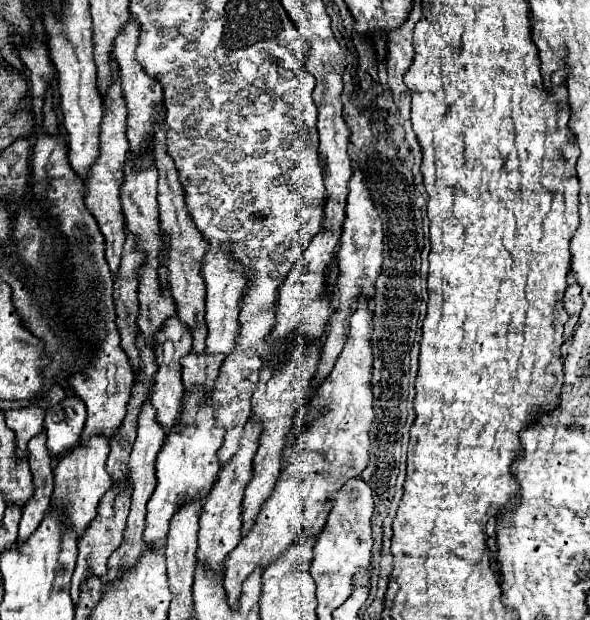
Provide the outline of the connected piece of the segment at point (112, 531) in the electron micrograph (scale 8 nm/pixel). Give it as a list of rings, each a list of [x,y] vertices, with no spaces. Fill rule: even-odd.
[[[127,482],[113,484],[109,488],[109,492],[105,492],[105,496],[101,498],[101,502],[97,506],[95,520],[91,520],[89,528],[79,536],[79,542],[77,542],[79,556],[77,556],[77,566],[75,566],[75,574],[73,574],[73,580],[71,580],[71,598],[73,598],[73,602],[79,600],[79,586],[87,576],[91,576],[91,574],[105,576],[107,574],[107,560],[109,560],[111,552],[123,540],[125,520],[127,520],[127,514],[129,514],[129,496],[131,496],[131,484],[127,484]]]

